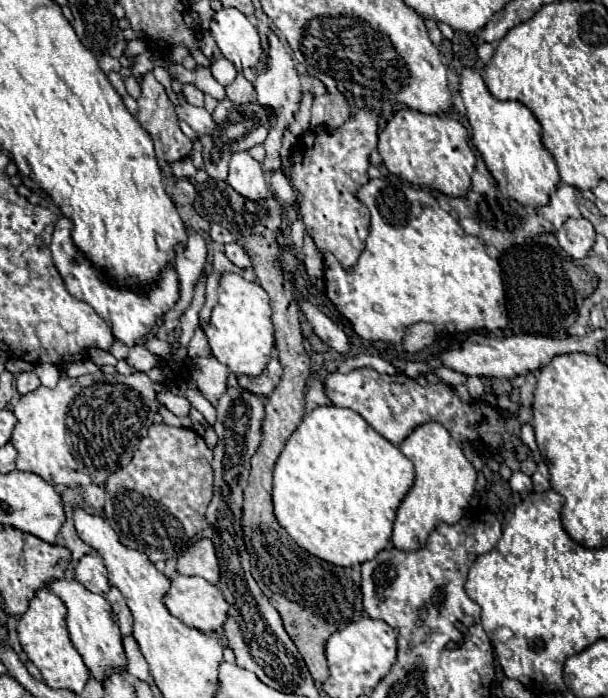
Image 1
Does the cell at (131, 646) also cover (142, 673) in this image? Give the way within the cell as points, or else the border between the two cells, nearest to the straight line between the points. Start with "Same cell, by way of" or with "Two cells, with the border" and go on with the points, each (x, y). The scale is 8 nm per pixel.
Same cell, by way of (135, 660)

